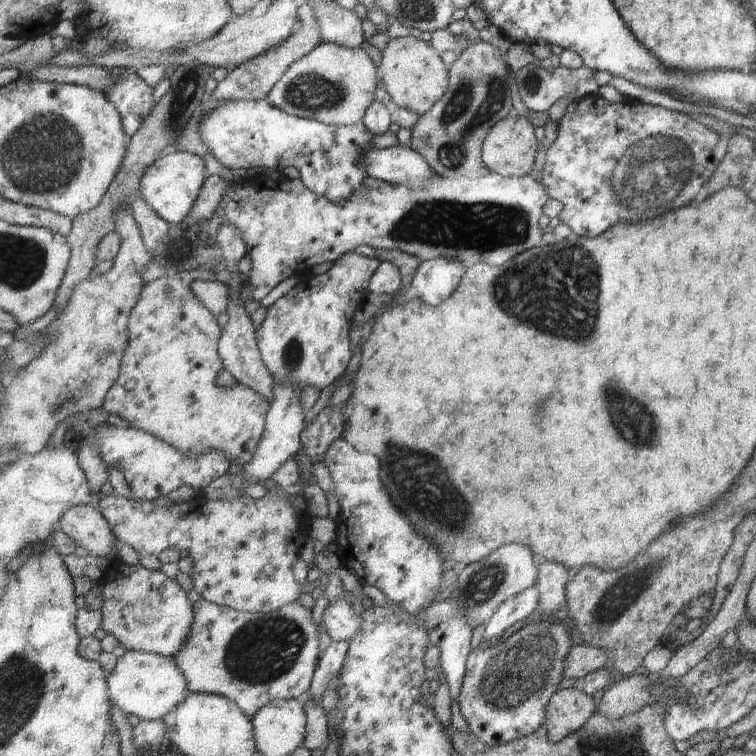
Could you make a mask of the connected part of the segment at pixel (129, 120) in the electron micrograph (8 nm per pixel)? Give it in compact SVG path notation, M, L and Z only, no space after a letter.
M134 68L124 69L121 84L113 86L107 96L120 111L125 131L131 138L142 128L157 102L153 101L154 88L145 84L145 80L136 74Z

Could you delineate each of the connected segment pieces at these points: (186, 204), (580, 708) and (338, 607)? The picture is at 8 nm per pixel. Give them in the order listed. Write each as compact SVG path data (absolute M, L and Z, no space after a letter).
M177 150L163 156L161 160L157 160L155 166L151 166L145 172L145 178L141 180L140 198L149 202L149 206L166 222L179 224L185 218L189 218L209 175L205 162L203 162L203 156L185 150Z
M577 687L559 689L548 704L545 730L553 742L577 732L598 710L598 698Z
M345 598L331 600L322 618L332 641L353 642L363 626L363 618Z

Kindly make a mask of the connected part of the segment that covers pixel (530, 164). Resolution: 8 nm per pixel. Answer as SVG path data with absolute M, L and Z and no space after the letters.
M520 112L517 116L509 116L489 132L488 138L484 143L484 160L492 173L501 174L505 177L521 177L531 174L535 168L535 156L541 143L535 136L535 126L525 118L524 113Z

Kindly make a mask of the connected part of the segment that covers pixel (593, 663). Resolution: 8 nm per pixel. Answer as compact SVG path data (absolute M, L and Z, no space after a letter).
M587 644L573 645L568 656L564 677L582 679L608 666L608 652Z

